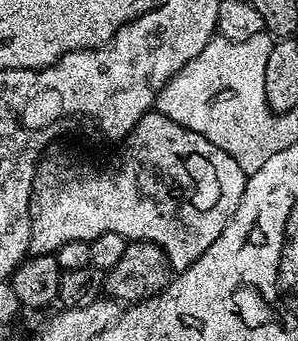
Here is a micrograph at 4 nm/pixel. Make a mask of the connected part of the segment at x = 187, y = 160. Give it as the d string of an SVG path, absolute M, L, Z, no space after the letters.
M157 111L145 113L140 119L140 123L132 129L125 141L117 146L117 149L118 153L112 154L107 159L106 165L93 165L90 161L77 161L74 157L65 157L62 153L53 153L54 151L47 152L39 160L38 166L34 169L34 181L30 185L30 232L36 235L37 244L39 241L42 244L39 246L42 247L59 247L73 241L89 242L96 239L96 235L115 233L124 235L127 242L150 241L156 247L162 248L174 271L192 267L192 263L196 263L196 259L200 259L200 255L204 255L204 251L208 251L208 247L212 247L212 243L216 243L220 231L224 231L228 219L232 219L236 207L240 207L240 195L244 195L248 175L244 171L240 171L240 163L236 163L236 159L232 159L232 155L220 151L220 147L216 147L216 143L208 143L208 139L204 139L204 135L196 135L196 131L188 131L184 127L180 127L180 123L168 119Z

